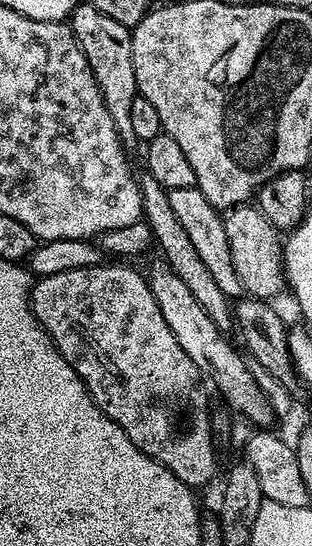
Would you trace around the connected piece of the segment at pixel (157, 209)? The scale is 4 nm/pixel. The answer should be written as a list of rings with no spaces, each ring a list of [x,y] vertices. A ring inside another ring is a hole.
[[[147,173],[141,174],[139,181],[144,210],[142,219],[152,229],[155,244],[158,247],[160,245],[160,251],[164,254],[161,255],[163,262],[168,263],[174,274],[190,288],[190,293],[198,300],[198,305],[202,305],[202,309],[210,313],[210,319],[214,321],[214,325],[218,325],[218,329],[222,332],[231,332],[234,327],[234,307],[230,302],[230,297],[222,293],[220,286],[214,282],[212,274],[206,270],[206,264],[202,262],[201,255],[194,250],[194,245],[190,241],[190,236],[186,234],[182,221],[178,221],[173,207],[170,206],[168,188],[154,181],[154,177]]]

